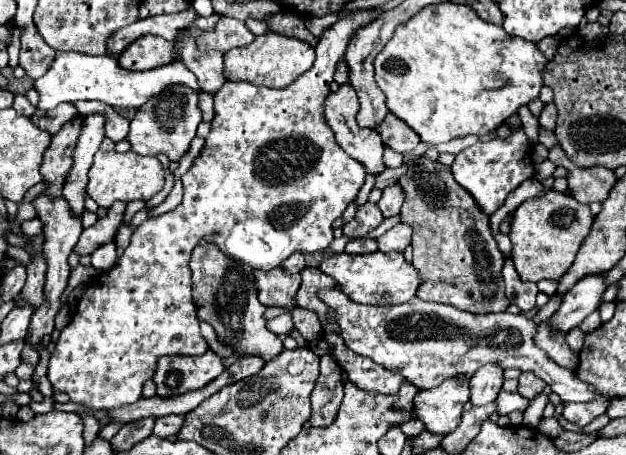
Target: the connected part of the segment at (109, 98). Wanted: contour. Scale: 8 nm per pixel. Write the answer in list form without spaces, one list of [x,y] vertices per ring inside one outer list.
[[[55,52],[55,58],[47,72],[35,80],[35,88],[41,96],[39,110],[51,110],[61,102],[75,102],[75,100],[101,100],[113,108],[141,108],[149,96],[161,92],[169,84],[185,84],[193,90],[197,88],[197,78],[193,72],[185,68],[183,62],[169,62],[165,66],[157,66],[145,72],[131,72],[119,66],[119,62],[111,56],[91,56],[81,52]]]

